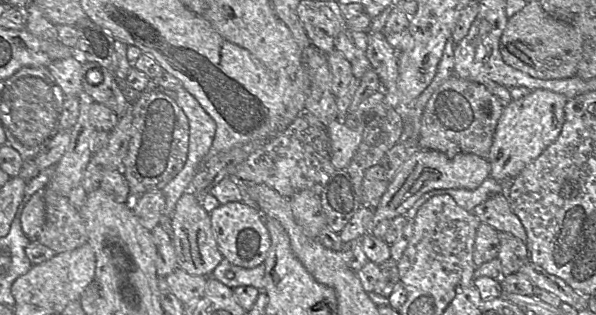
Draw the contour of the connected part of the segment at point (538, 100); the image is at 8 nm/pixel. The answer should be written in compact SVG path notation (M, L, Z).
M536 89L506 105L487 156L490 163L490 178L500 183L509 182L538 158L560 135L568 101L569 99L562 94Z

